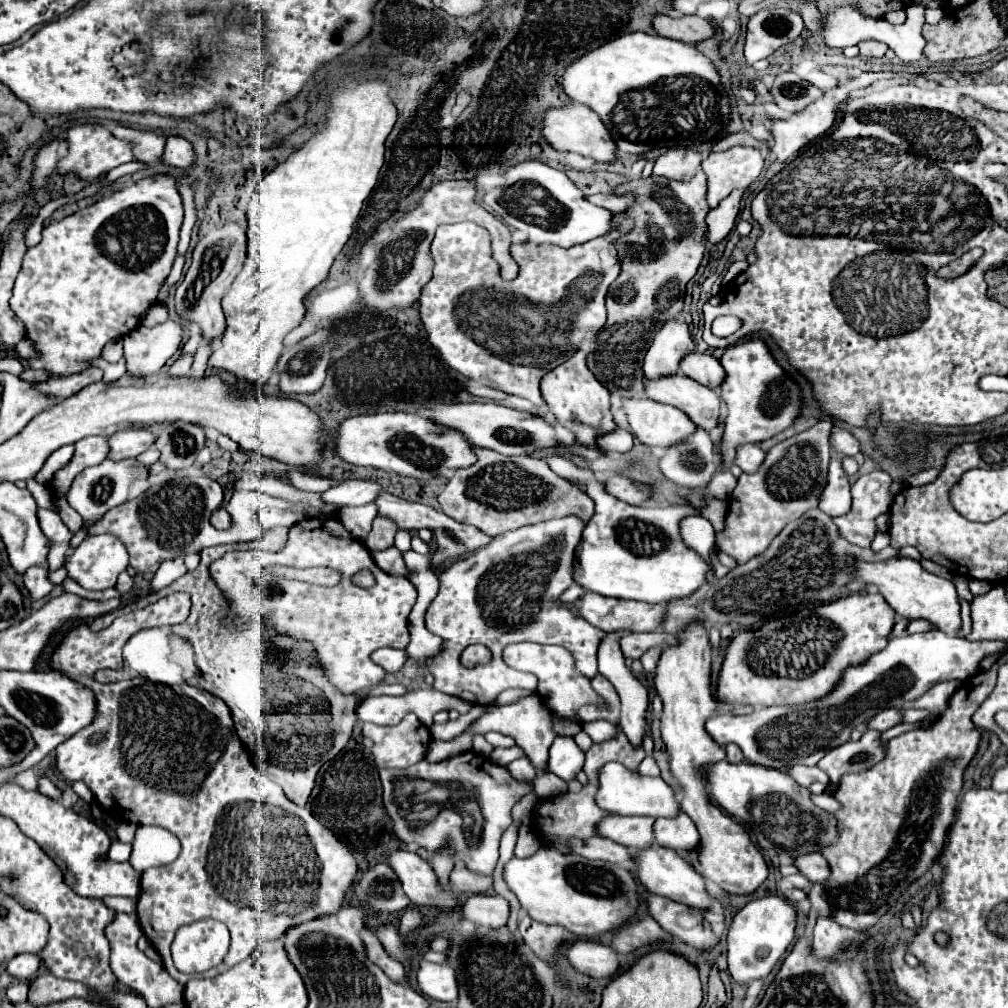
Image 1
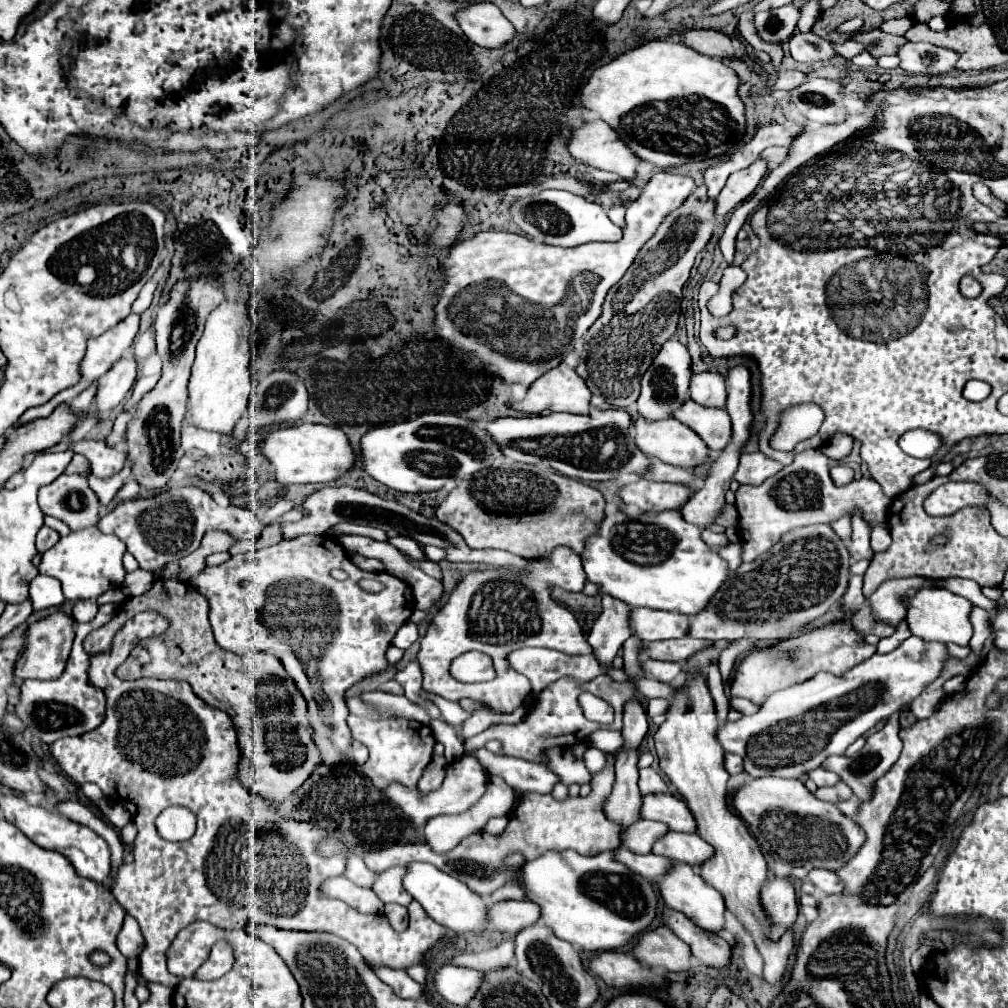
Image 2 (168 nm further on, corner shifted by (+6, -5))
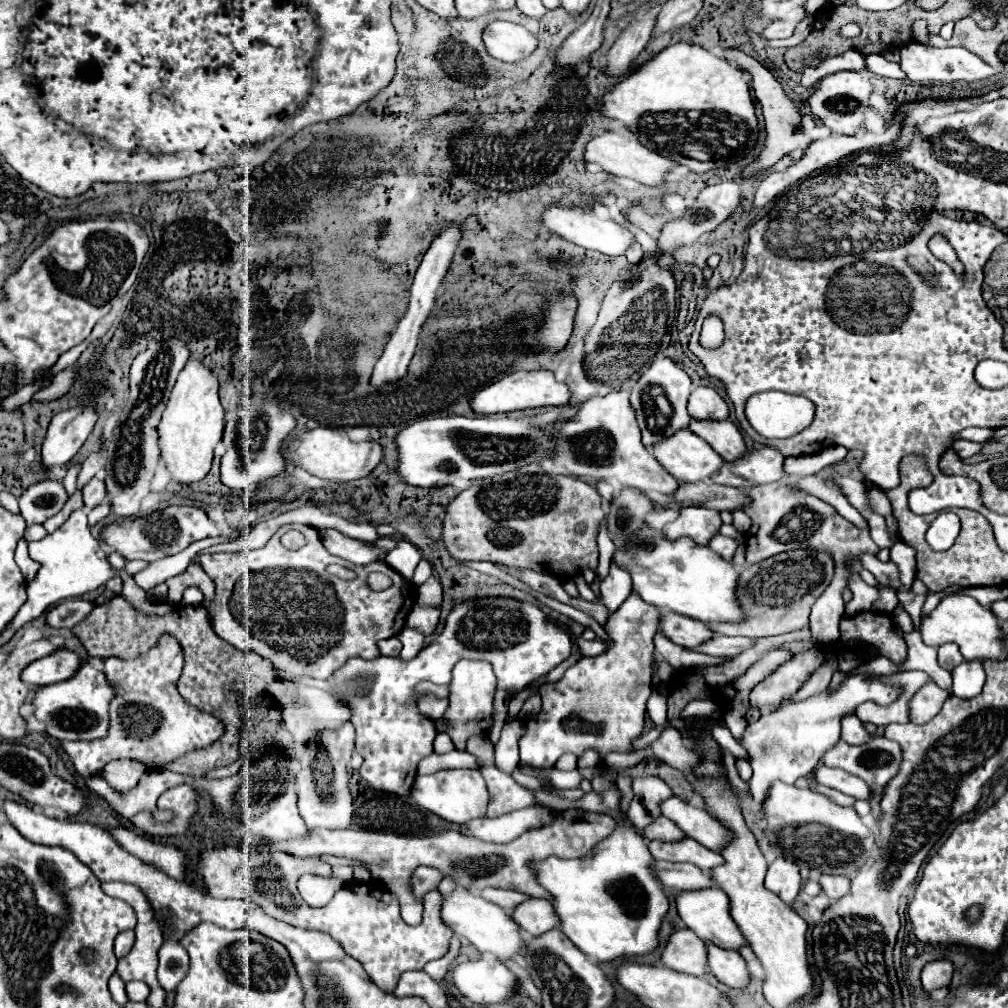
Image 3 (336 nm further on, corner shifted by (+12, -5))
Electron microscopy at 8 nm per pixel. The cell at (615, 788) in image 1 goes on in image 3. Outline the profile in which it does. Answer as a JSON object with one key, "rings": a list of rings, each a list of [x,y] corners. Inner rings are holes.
{"rings":[[[670,797],[664,803],[660,803],[660,811],[664,817],[674,821],[686,837],[696,839],[712,851],[718,851],[730,841],[730,831],[722,823],[712,819],[700,805],[686,803],[678,797]]]}

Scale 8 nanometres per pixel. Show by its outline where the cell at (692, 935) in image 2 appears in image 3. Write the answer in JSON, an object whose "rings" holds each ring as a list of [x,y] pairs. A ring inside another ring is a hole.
{"rings":[[[708,943],[708,967],[712,975],[728,985],[728,987],[746,987],[750,981],[746,961],[740,957],[738,951],[716,947],[714,943]]]}

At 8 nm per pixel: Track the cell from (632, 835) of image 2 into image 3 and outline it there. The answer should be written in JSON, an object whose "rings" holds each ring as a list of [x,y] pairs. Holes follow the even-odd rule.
{"rings":[[[666,817],[654,819],[648,827],[642,829],[642,833],[644,833],[646,843],[654,841],[654,839],[660,839],[660,841],[678,841],[678,839],[684,837],[684,833],[672,821],[668,821]]]}

